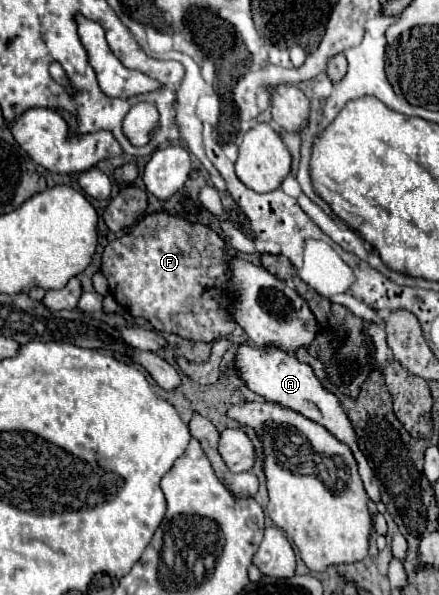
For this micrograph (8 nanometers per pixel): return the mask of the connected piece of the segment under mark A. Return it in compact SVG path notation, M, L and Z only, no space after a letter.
M241 345L235 359L237 359L237 369L241 371L241 377L245 379L247 387L251 391L263 395L267 401L289 407L289 409L305 415L307 419L321 423L323 427L327 427L331 431L331 435L335 435L341 443L345 443L355 455L355 461L359 465L359 475L363 479L367 495L371 497L371 501L379 501L379 483L373 477L373 471L369 469L367 459L357 445L357 435L355 435L353 423L349 421L347 411L343 409L339 397L333 395L331 391L327 391L321 385L321 381L317 379L311 365L301 363L295 355L289 355L289 353L285 353L281 349L275 349L275 347L247 347L247 345Z

